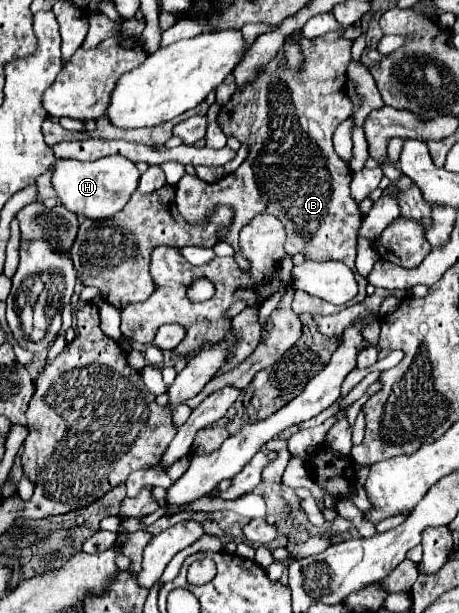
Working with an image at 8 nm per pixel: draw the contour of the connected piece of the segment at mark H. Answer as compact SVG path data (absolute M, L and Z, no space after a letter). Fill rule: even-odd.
M105 156L95 162L79 160L57 160L53 166L53 186L59 200L71 212L81 212L87 218L101 220L117 214L129 202L131 194L139 184L139 170L125 156Z

